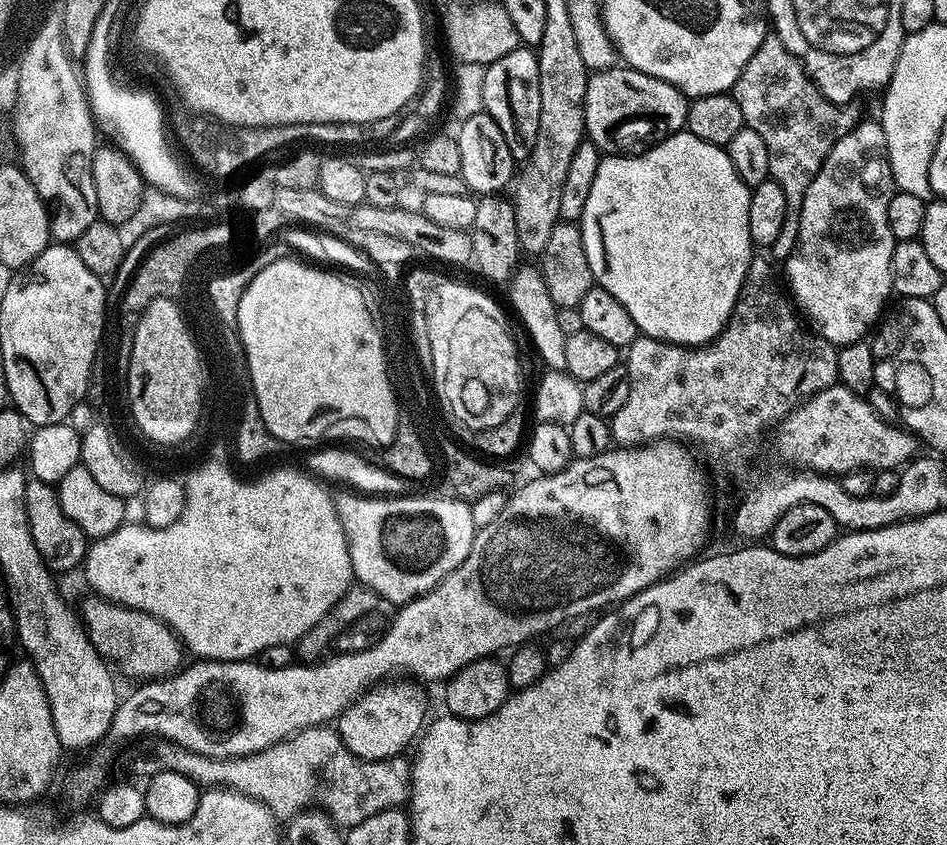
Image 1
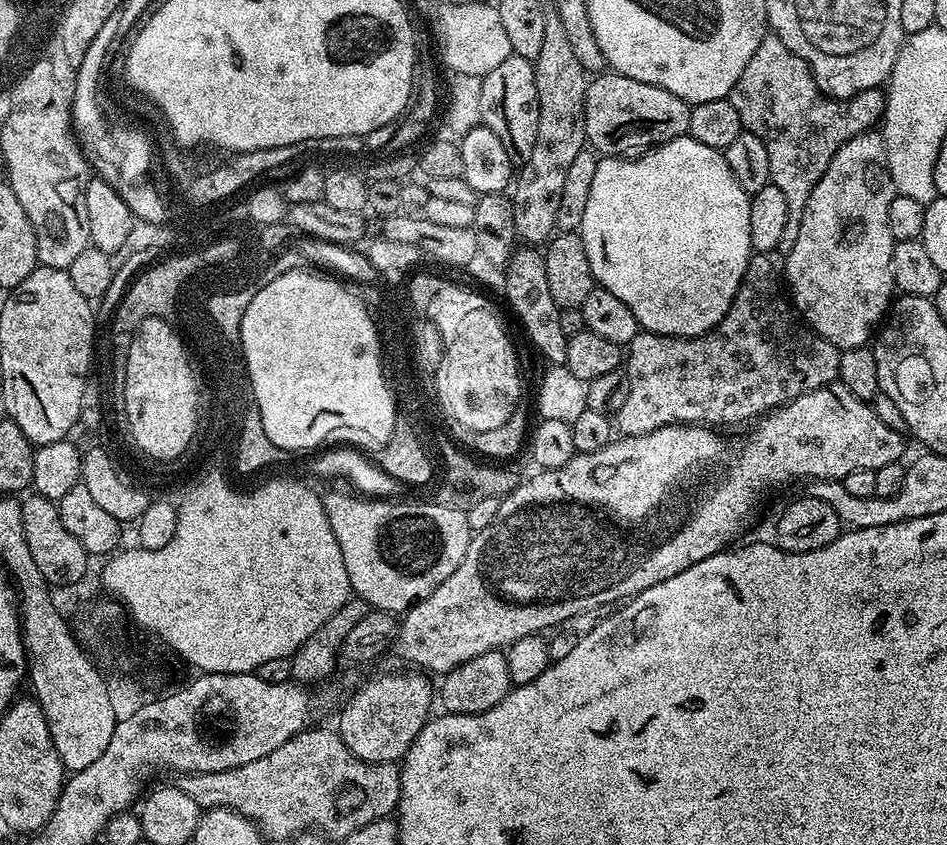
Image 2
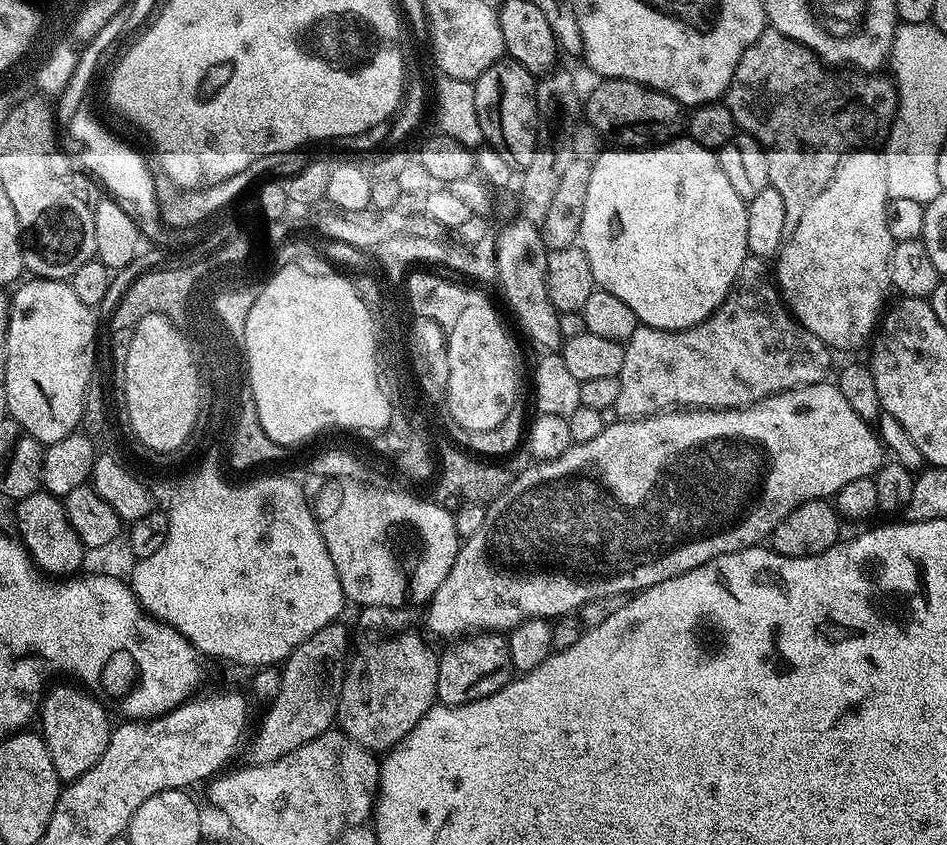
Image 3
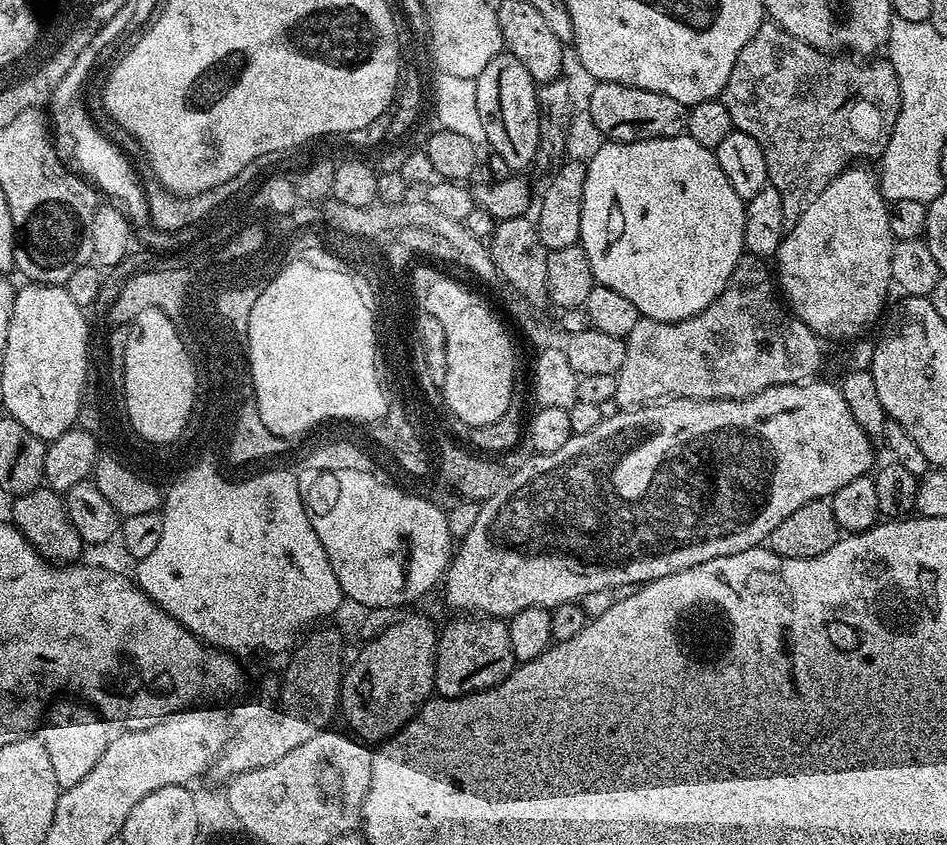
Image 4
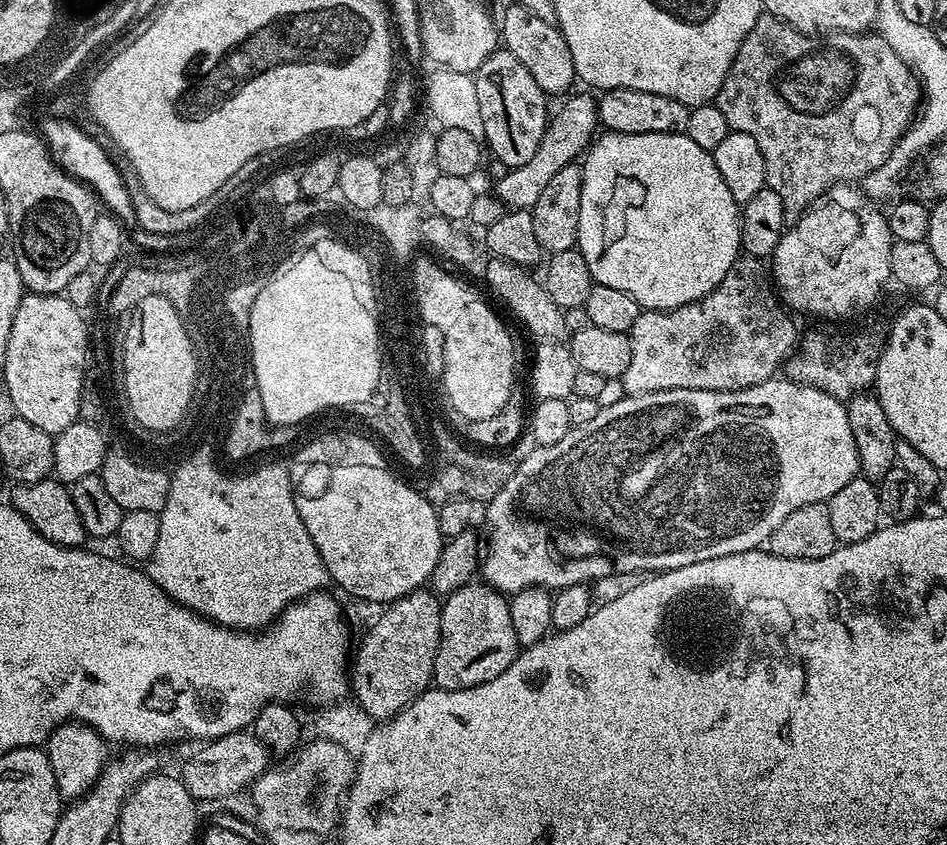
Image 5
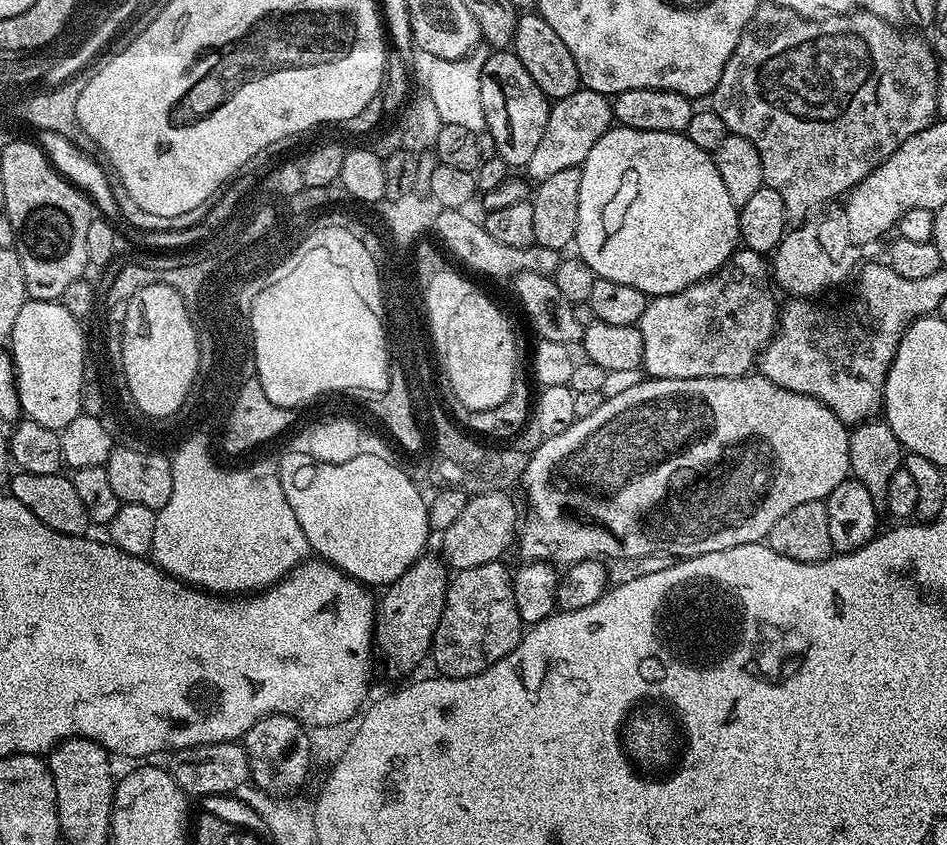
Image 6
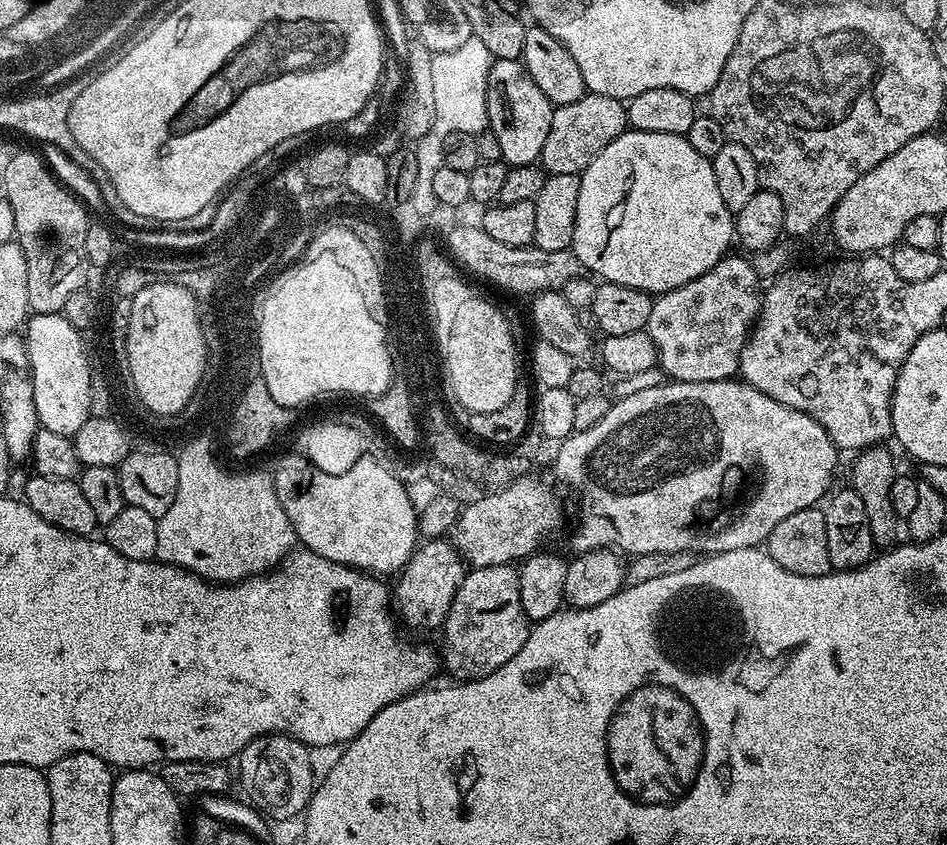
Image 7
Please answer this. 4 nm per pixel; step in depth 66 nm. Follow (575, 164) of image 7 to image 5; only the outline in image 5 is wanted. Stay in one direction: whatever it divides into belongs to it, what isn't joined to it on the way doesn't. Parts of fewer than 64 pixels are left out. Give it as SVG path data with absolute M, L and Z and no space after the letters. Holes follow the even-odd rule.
M569 95L563 101L565 104L557 112L555 109L551 113L546 130L542 134L542 142L538 142L538 150L534 150L530 162L522 162L522 166L509 168L504 176L495 181L494 195L497 200L504 203L505 209L527 208L531 210L534 202L538 202L542 190L546 190L546 182L550 182L550 178L554 178L554 174L558 174L562 166L573 163L593 143L597 135L596 128L598 129L600 124L597 101L591 100L588 96L576 95Z

